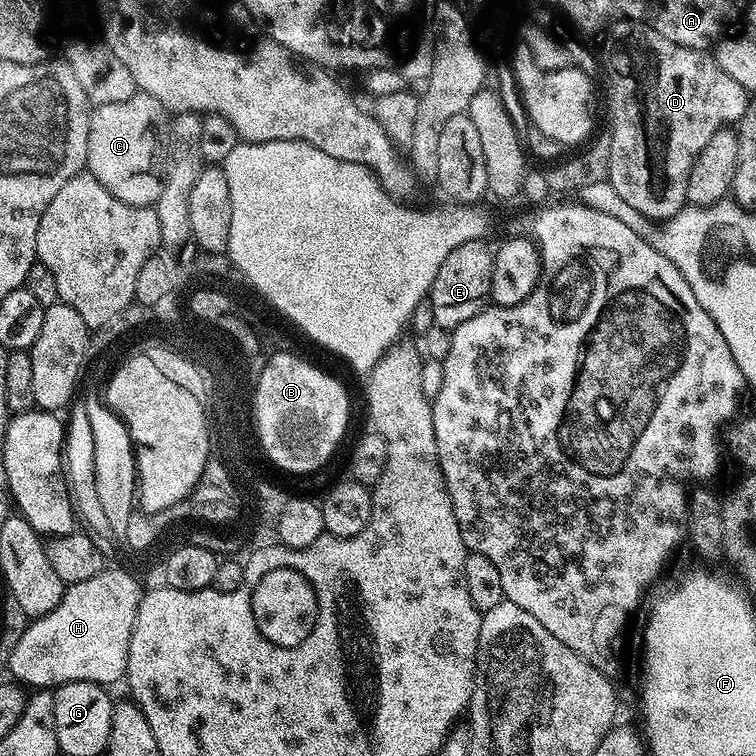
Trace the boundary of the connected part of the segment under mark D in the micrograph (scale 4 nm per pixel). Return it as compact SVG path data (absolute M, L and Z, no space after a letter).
M618 20L607 29L606 35L608 37L604 40L602 72L608 75L608 108L612 111L612 125L610 125L612 141L610 142L607 180L614 186L614 190L618 190L618 198L622 198L622 202L626 202L626 206L634 206L634 210L647 220L665 222L685 207L688 179L696 156L702 154L702 150L706 150L706 146L716 134L735 125L742 119L744 113L749 111L750 94L742 86L738 86L738 82L734 82L734 78L730 78L730 74L726 74L726 70L722 70L722 66L718 66L715 55L699 48L678 46L678 42L670 42L670 38L666 38L666 34L658 34L658 30L651 28L644 20Z

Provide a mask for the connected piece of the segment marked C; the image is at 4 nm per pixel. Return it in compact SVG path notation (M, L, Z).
M139 90L126 98L126 102L98 104L92 108L87 171L91 172L95 180L102 182L102 186L106 186L106 190L110 190L114 198L130 206L147 208L155 205L156 199L162 194L162 180L159 175L152 173L152 159L156 156L156 127L163 116L166 116L166 109L158 102L158 98Z

